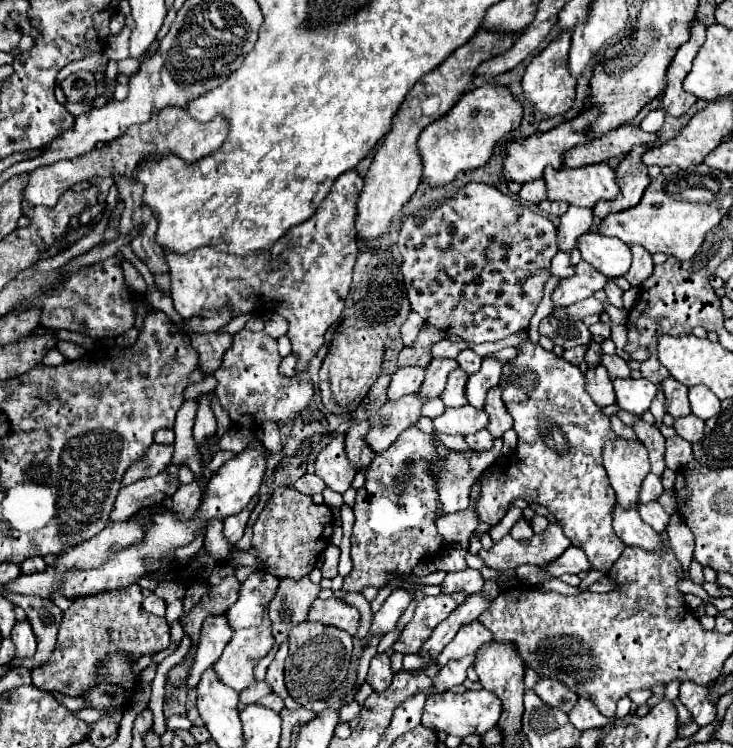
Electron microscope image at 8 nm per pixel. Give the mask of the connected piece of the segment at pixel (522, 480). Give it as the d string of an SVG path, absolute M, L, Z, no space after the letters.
M526 341L518 347L518 357L504 365L500 385L502 385L502 401L514 419L518 447L515 454L512 454L510 459L507 458L507 464L498 472L485 472L480 477L488 479L482 481L482 497L476 503L480 521L488 521L490 525L500 523L500 519L504 517L514 499L544 505L558 519L558 525L564 529L564 535L572 541L572 545L586 551L592 569L608 571L626 547L612 529L616 495L608 483L602 465L602 449L616 435L610 429L610 419L602 413L602 407L598 407L586 393L584 373L576 365L554 355L552 351L544 351L540 345Z

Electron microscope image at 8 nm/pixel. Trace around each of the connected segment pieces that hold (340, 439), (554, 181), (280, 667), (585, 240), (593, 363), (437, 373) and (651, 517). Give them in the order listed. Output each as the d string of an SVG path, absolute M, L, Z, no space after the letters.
M338 433L316 457L316 475L320 475L336 493L344 493L356 475L354 463L346 455L346 433Z
M594 163L584 167L562 167L560 171L548 167L544 171L550 201L566 201L578 207L594 207L600 199L614 199L620 193L616 173L608 163Z
M284 641L280 647L278 647L278 653L274 657L274 661L270 663L268 671L266 671L266 683L272 687L274 693L278 693L282 699L284 699L284 705L288 709L296 709L300 707L286 691L286 685L284 685L284 659L288 657L288 641Z
M586 233L578 239L578 249L584 261L588 261L592 267L596 267L602 275L610 279L622 277L632 263L630 247L616 237Z
M590 343L590 349L586 351L586 363L588 363L588 367L598 367L600 365L600 355L602 355L602 349L600 349L600 345L598 343Z
M432 359L430 365L426 367L426 379L420 387L420 393L428 397L438 397L440 391L446 387L448 373L456 367L458 367L456 359Z
M650 501L650 503L640 503L638 505L638 513L640 517L658 533L662 533L670 521L670 515L662 509L662 505L658 501Z

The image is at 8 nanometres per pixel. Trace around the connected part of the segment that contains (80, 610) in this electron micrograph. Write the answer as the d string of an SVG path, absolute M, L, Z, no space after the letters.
M138 585L124 591L108 591L90 597L78 597L70 609L64 611L58 645L52 659L44 667L32 669L32 683L50 693L62 693L68 697L82 697L98 683L98 669L114 653L128 653L134 661L142 655L154 655L170 645L170 627L162 617L142 611L142 593Z

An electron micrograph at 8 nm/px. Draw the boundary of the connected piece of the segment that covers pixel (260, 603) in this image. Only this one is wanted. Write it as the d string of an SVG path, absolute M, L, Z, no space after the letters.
M252 573L240 587L240 597L234 603L234 607L226 613L228 625L232 627L234 635L230 639L230 643L226 645L222 657L218 659L218 663L214 665L214 671L218 675L218 679L232 687L236 693L242 693L244 689L248 689L250 685L256 683L252 669L254 665L268 655L268 651L274 647L274 639L272 639L272 631L270 631L270 619L268 619L268 603L272 601L276 587L278 587L280 579L276 579L274 575L268 573Z

